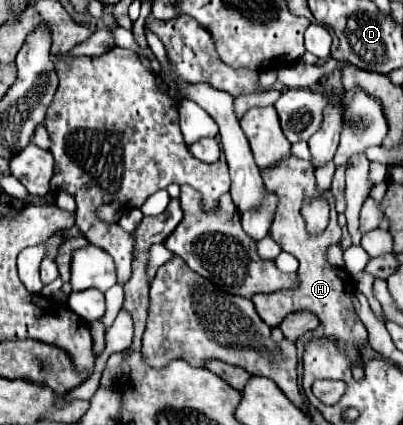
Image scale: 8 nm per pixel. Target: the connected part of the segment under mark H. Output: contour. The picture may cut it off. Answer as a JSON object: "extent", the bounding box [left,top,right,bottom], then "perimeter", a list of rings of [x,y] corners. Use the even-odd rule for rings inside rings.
{"extent":[252,153,368,379],"perimeter":[[[290,153],[278,165],[262,169],[262,179],[264,179],[266,189],[278,197],[278,207],[276,207],[274,223],[270,227],[270,235],[272,235],[272,239],[276,239],[276,243],[280,243],[282,251],[292,253],[298,259],[298,263],[300,263],[300,267],[298,267],[300,285],[294,291],[278,291],[278,293],[272,293],[272,295],[254,295],[252,301],[256,305],[256,311],[262,317],[262,321],[268,323],[270,327],[276,327],[286,315],[290,315],[294,311],[300,311],[300,309],[318,315],[320,327],[314,331],[314,337],[336,339],[340,343],[340,347],[344,347],[344,351],[348,351],[348,355],[352,355],[352,377],[362,379],[364,369],[360,367],[358,355],[360,355],[362,345],[368,339],[368,333],[366,333],[366,327],[362,325],[362,321],[358,319],[358,315],[354,313],[354,307],[350,303],[350,295],[346,293],[346,283],[338,275],[338,269],[328,265],[328,261],[324,257],[328,245],[338,243],[340,237],[342,237],[342,231],[340,231],[337,220],[338,213],[335,209],[334,196],[330,191],[326,193],[326,199],[330,203],[328,227],[322,233],[312,235],[312,233],[306,231],[304,217],[300,213],[304,199],[320,195],[318,189],[316,189],[316,177],[314,177],[312,165]]]}

